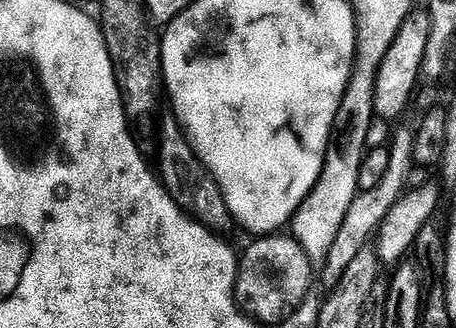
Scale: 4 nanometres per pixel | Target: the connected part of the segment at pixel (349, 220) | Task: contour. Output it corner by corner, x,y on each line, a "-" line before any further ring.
400,124
397,127
400,128
396,133
394,130
392,134
389,145
391,151
389,167
382,176
381,183
372,190
358,192
352,206
345,214
337,239
334,240
332,249
328,253
326,266
328,270
331,269
332,278
337,279
349,267
349,263
353,263
353,259
357,259
357,255
361,255
361,251
372,244
378,229
382,227
382,220
408,188
407,180
411,177
411,167
415,165
415,129
412,126
402,125

